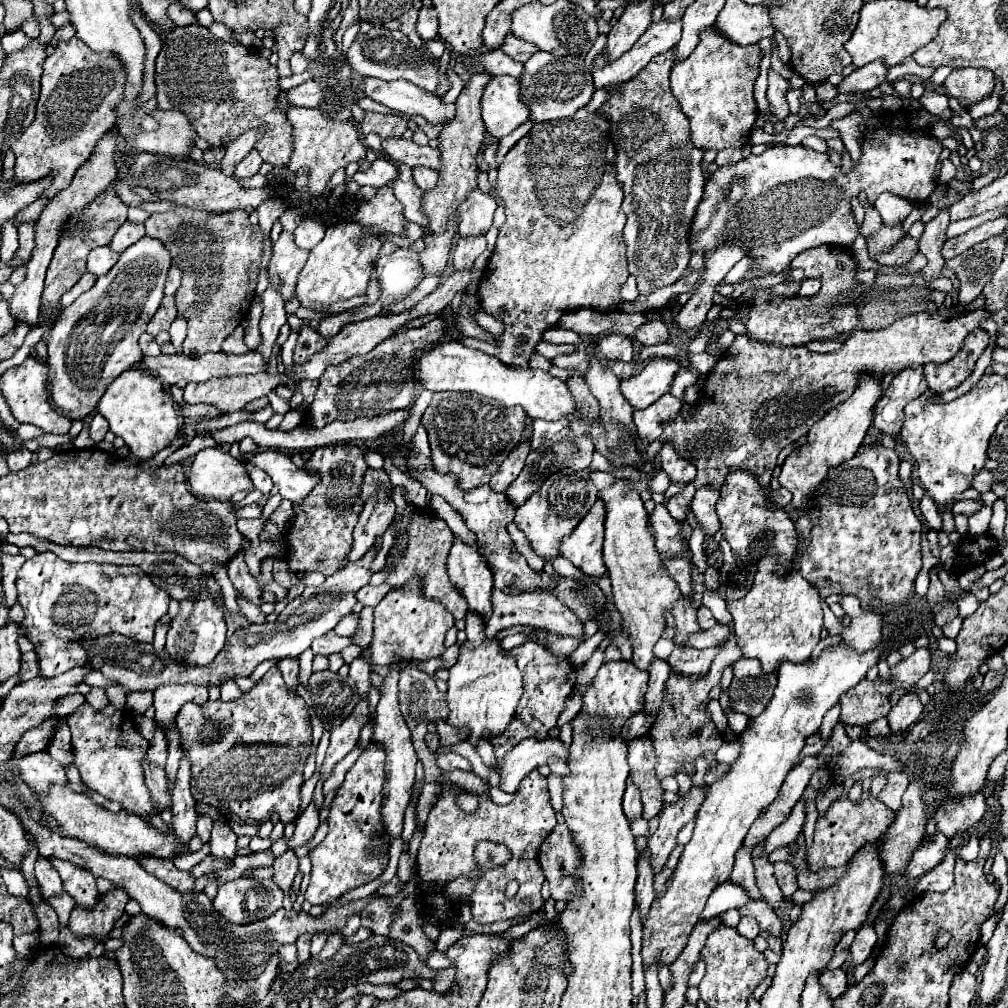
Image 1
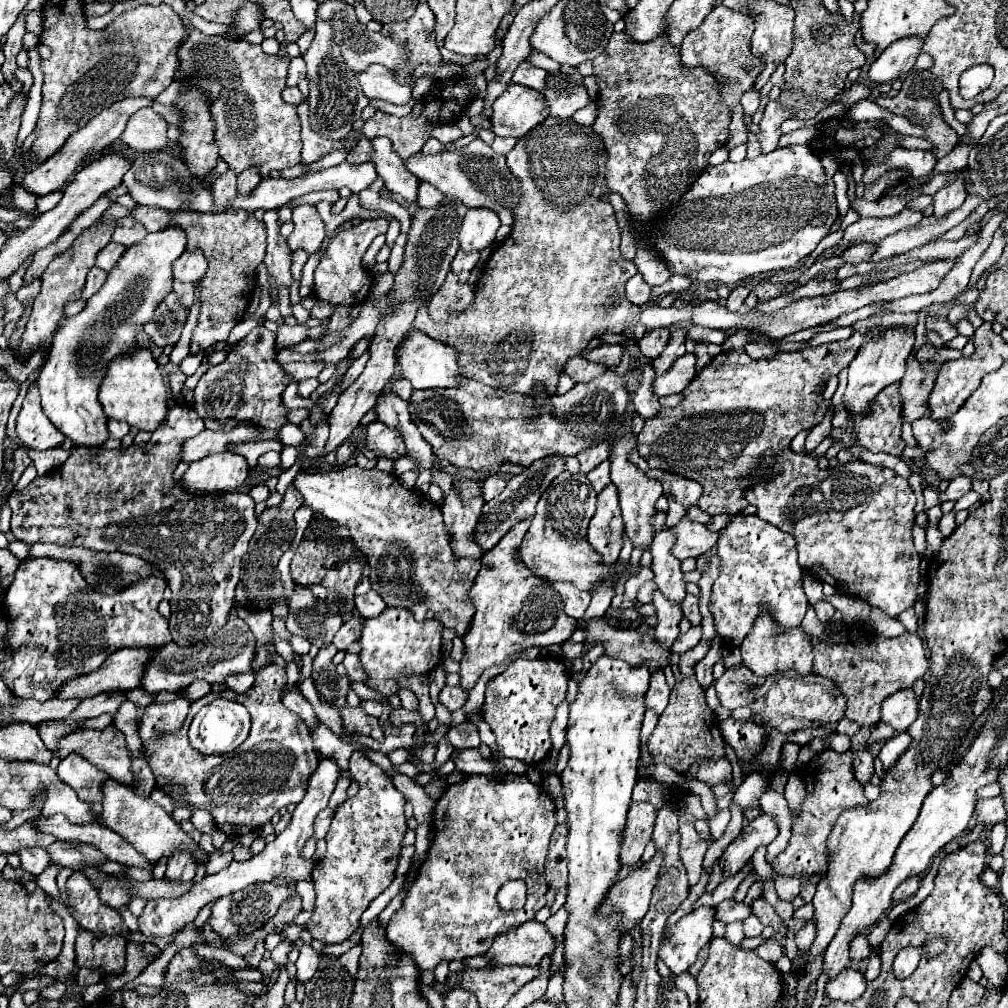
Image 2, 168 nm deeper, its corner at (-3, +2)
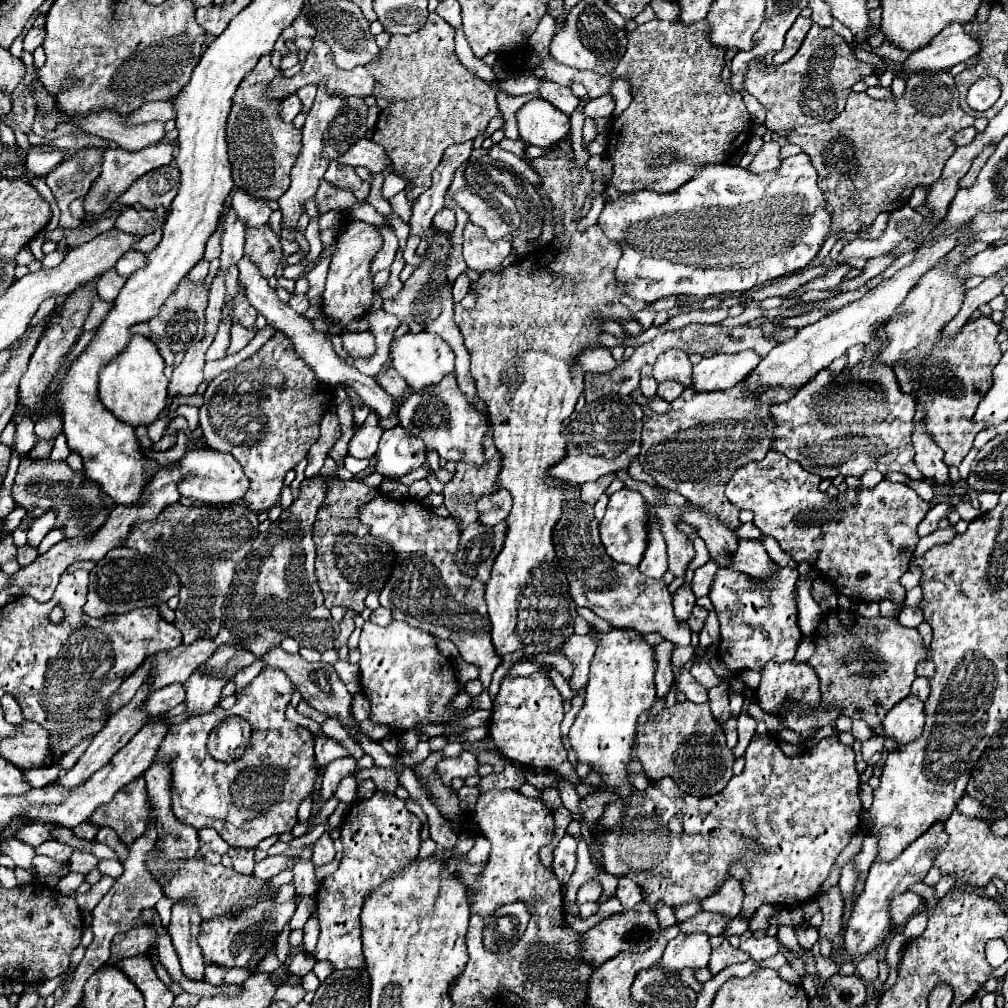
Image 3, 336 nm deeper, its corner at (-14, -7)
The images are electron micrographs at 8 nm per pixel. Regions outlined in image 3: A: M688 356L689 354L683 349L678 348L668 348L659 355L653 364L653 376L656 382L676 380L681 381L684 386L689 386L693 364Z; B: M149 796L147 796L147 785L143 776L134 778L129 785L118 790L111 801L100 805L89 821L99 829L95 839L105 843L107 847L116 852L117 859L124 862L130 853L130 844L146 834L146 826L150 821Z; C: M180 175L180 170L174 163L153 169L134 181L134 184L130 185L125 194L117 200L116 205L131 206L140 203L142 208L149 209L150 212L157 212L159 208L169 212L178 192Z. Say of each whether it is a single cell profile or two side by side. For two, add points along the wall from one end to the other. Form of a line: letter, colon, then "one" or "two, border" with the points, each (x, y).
A: one
B: two, border (99, 828), (101, 826), (109, 826), (128, 846)
C: one

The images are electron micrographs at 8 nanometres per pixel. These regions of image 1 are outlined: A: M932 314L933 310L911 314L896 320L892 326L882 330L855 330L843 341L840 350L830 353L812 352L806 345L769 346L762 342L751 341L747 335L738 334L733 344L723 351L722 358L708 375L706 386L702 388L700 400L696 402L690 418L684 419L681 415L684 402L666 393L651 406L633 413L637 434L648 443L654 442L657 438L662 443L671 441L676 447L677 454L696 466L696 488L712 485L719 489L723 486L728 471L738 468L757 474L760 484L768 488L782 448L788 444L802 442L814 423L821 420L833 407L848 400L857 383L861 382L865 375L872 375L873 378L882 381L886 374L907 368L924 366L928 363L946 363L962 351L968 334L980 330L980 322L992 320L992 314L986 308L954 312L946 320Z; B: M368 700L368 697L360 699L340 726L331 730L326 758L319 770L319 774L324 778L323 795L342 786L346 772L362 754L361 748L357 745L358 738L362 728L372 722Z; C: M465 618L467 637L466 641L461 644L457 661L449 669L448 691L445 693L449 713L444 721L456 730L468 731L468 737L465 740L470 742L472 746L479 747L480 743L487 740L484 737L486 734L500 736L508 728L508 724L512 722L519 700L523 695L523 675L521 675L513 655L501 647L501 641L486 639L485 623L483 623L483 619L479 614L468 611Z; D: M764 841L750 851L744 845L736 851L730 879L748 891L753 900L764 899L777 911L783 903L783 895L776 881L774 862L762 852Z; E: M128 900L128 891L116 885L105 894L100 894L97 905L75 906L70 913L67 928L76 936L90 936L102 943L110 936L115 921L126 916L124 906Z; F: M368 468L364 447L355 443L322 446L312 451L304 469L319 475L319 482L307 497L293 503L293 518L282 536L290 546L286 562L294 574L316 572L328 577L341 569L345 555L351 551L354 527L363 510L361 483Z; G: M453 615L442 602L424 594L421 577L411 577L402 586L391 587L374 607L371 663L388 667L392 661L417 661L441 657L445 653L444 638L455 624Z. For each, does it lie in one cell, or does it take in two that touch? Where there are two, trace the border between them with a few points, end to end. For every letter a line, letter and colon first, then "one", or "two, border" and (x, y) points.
A: two, border (680, 415), (677, 415), (662, 428), (659, 437)
B: two, border (357, 745), (334, 765), (328, 776), (324, 779)
C: one
D: two, border (751, 851), (750, 856), (755, 886), (763, 898)
E: one
F: one
G: one

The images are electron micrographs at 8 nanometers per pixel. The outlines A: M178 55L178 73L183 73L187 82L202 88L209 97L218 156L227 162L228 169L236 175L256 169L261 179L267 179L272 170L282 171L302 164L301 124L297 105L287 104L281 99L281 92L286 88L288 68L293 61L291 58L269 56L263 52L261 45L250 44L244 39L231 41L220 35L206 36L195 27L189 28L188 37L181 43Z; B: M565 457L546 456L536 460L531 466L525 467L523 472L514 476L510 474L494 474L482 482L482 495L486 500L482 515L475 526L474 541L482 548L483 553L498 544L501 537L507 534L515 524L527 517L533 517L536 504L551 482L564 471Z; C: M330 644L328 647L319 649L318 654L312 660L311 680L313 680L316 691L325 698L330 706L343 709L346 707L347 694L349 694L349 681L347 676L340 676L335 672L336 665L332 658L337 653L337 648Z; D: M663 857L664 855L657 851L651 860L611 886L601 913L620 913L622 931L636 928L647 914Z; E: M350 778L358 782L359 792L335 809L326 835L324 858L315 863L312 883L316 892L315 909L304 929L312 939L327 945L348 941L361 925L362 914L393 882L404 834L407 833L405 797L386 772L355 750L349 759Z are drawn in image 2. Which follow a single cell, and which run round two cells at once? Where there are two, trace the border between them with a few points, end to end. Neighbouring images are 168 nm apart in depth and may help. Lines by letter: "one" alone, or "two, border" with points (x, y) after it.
A: one
B: two, border (511, 476), (504, 488), (496, 496), (486, 501)
C: one
D: one
E: one

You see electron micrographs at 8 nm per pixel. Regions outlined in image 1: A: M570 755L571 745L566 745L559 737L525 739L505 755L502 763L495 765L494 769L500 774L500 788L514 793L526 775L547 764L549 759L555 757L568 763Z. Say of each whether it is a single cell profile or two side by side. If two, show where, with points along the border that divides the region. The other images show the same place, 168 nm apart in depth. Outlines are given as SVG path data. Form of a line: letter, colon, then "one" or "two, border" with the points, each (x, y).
A: one

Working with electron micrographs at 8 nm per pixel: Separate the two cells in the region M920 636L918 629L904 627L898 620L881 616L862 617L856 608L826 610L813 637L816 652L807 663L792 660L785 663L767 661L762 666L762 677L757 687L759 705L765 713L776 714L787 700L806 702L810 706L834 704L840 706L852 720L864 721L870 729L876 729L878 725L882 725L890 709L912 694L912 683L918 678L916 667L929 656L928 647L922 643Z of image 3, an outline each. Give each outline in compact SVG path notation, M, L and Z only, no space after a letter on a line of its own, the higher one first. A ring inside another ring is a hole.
M856 608L826 610L813 637L816 652L807 661L819 677L820 704L840 706L845 715L852 720L864 721L870 729L882 725L886 713L912 694L912 683L918 678L916 667L929 656L928 647L922 643L920 636L918 629L904 627L898 620L881 616L862 617Z
M767 661L757 687L759 705L765 713L776 714L787 700L818 706L821 700L818 674L810 663Z

